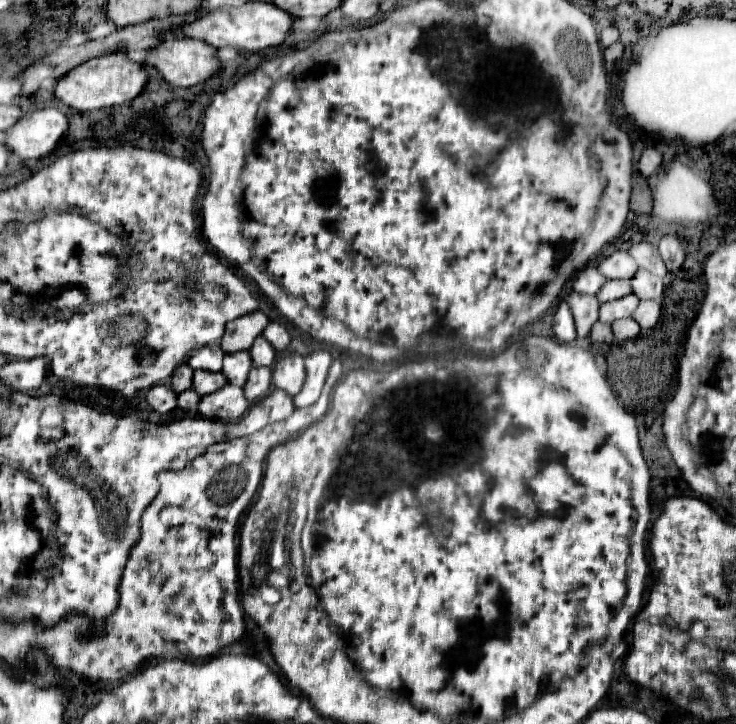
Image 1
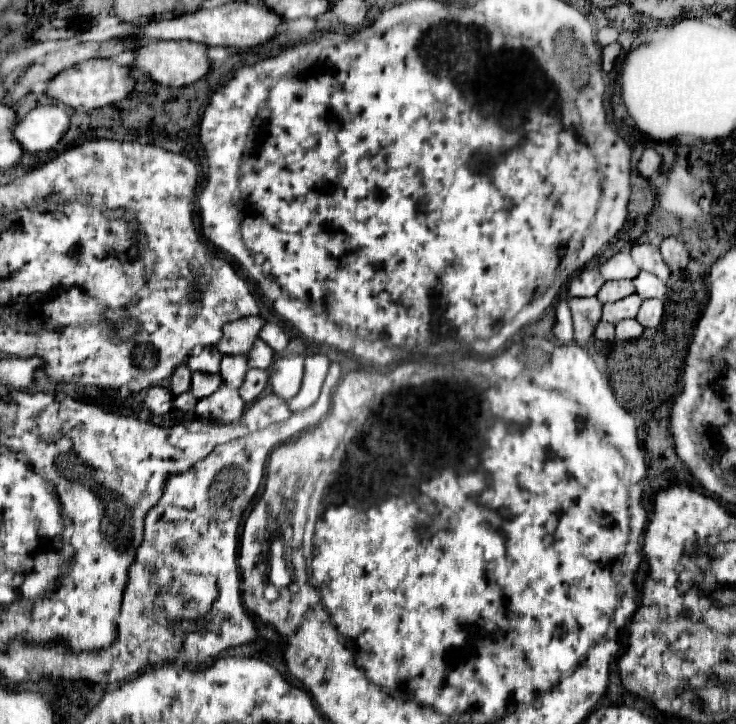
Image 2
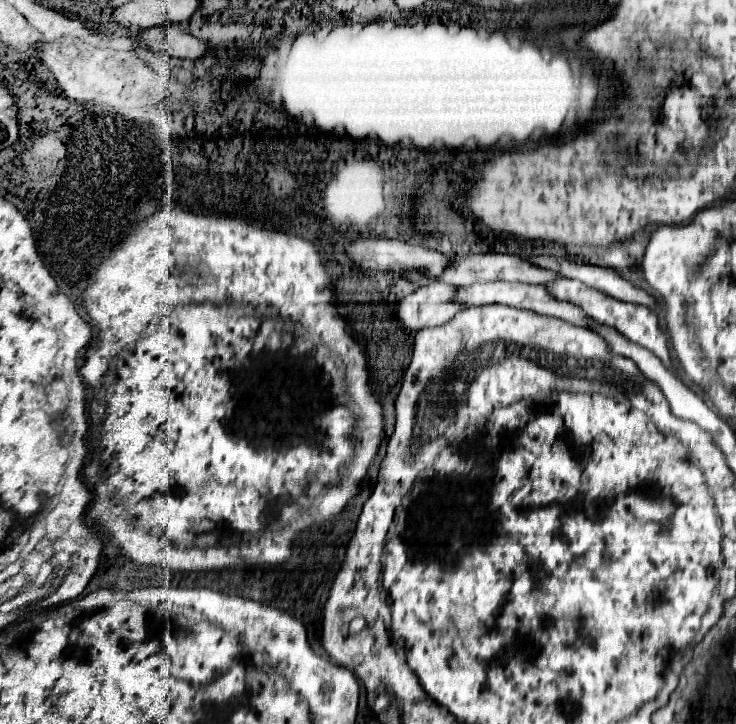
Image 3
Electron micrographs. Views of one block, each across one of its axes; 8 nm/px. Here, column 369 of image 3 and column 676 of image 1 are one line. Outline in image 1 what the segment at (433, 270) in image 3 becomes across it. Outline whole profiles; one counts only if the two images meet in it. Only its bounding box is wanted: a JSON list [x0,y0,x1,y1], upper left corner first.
[658,236,684,272]

